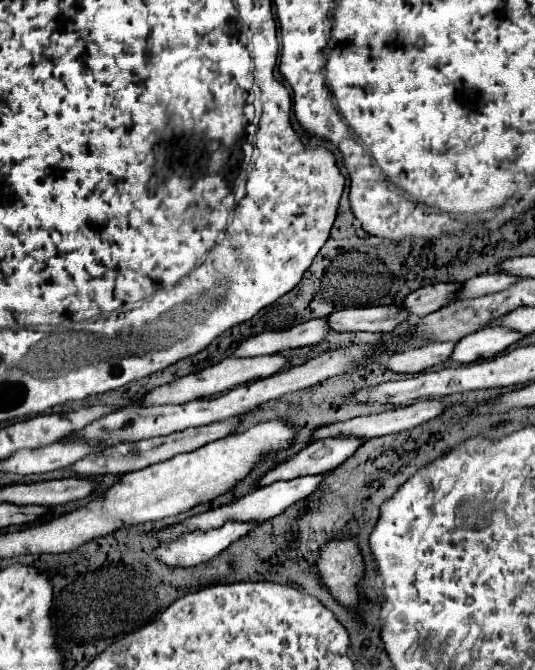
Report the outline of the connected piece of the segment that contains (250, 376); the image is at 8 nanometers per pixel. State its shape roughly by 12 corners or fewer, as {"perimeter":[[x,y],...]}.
{"perimeter":[[284,354],[226,358],[144,396],[184,404],[288,370]]}

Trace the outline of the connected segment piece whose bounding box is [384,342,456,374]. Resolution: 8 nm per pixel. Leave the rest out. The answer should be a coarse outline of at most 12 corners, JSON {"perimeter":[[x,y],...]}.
{"perimeter":[[454,342],[394,354],[384,366],[418,374],[448,362]]}

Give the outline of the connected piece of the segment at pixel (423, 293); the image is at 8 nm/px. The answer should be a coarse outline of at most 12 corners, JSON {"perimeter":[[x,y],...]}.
{"perimeter":[[462,284],[422,286],[402,306],[424,316],[456,300]]}

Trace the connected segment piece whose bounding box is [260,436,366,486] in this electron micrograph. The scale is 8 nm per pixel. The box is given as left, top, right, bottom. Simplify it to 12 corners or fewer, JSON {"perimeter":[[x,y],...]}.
{"perimeter":[[356,436],[316,440],[262,476],[276,480],[330,472],[366,440]]}

